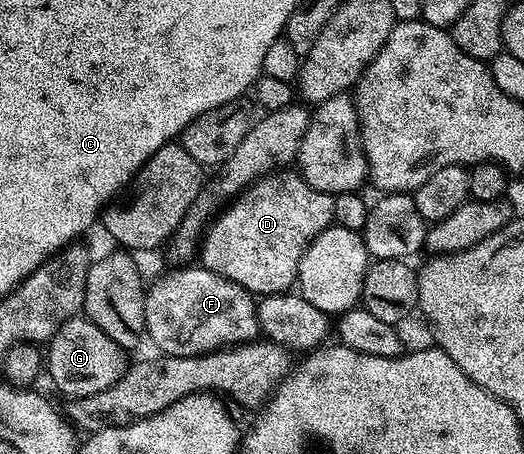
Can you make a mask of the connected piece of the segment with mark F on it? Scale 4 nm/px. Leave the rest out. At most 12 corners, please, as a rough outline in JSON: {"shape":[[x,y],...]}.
{"shape":[[205,268],[149,283],[146,334],[196,356],[259,337],[255,295]]}

